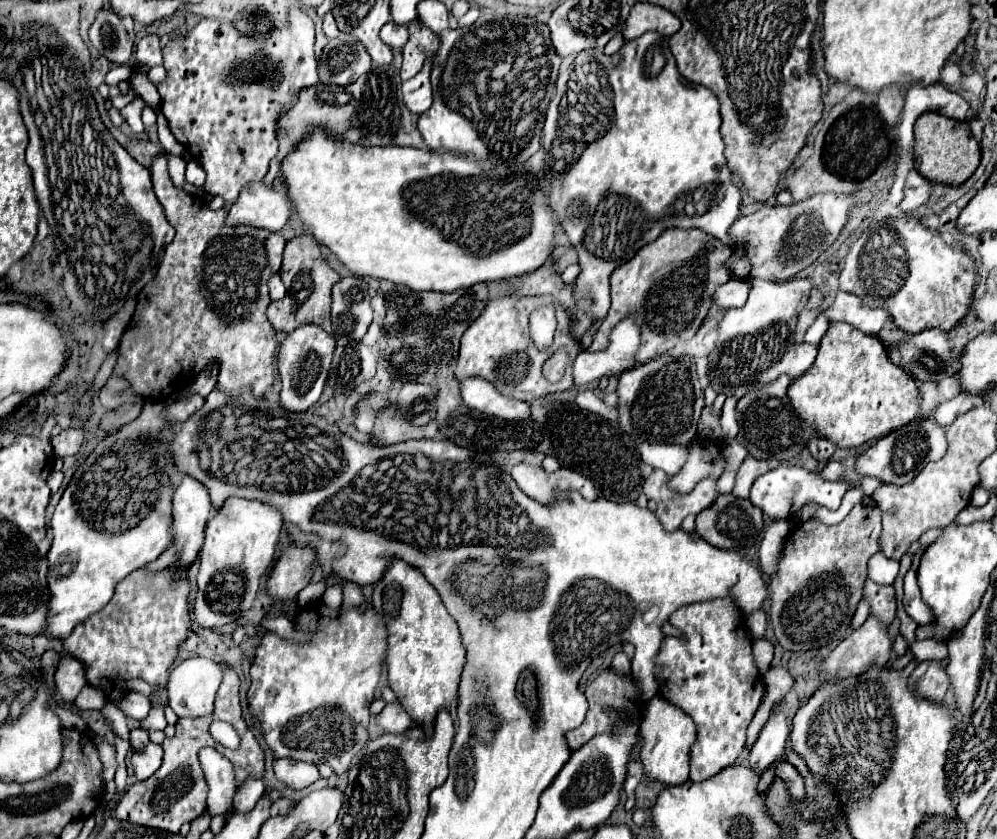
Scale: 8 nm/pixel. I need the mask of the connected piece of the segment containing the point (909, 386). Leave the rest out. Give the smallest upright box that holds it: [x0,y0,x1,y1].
[789,322,921,448]

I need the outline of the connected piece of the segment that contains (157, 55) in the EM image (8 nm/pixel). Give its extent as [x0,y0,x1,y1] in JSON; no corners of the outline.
[135,34,163,66]

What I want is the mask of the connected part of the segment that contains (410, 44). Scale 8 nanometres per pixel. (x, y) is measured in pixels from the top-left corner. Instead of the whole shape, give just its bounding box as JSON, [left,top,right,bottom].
[401,20,441,80]

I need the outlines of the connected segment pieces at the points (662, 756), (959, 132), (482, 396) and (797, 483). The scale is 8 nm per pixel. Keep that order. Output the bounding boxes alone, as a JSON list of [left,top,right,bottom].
[[641,696,695,786],[913,112,981,186],[461,378,531,422],[749,466,881,520]]

